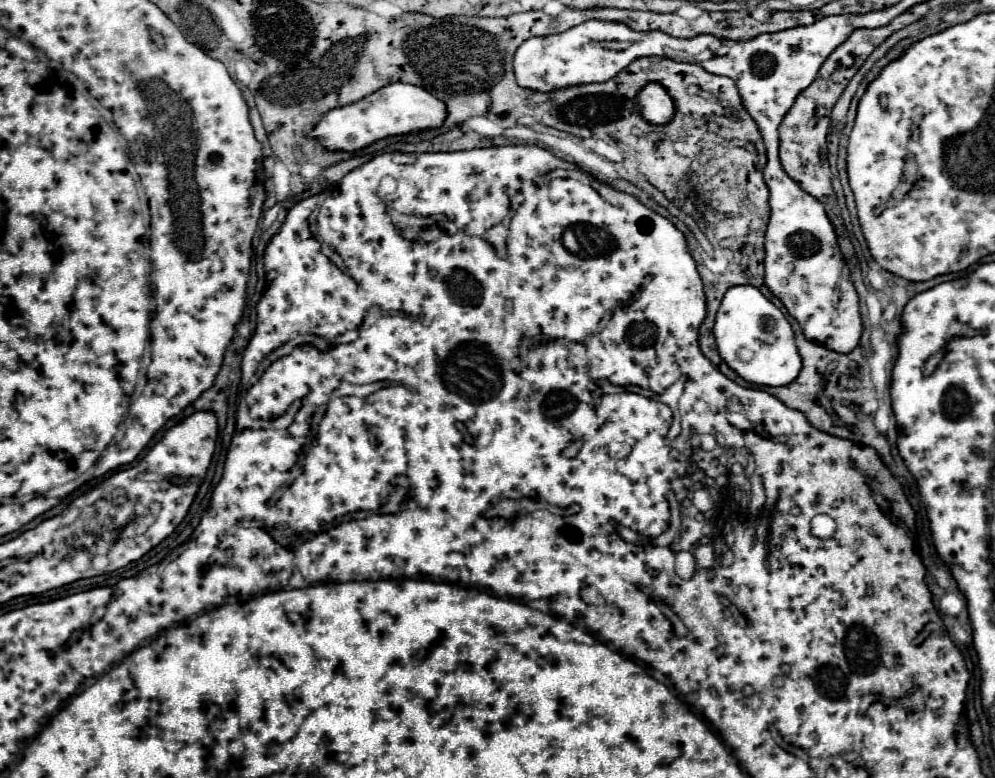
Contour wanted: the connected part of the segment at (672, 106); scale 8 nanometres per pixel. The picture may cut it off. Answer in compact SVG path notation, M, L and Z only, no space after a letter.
M652 81L638 89L636 111L652 125L666 125L676 115L676 103L664 85Z

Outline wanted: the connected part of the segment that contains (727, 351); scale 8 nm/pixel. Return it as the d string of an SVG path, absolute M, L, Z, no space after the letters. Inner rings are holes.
M738 285L726 291L716 315L714 337L720 357L748 383L766 387L788 385L798 377L802 369L802 359L794 345L794 331L788 319L752 285ZM742 349L752 351L752 359L742 361L738 357Z

